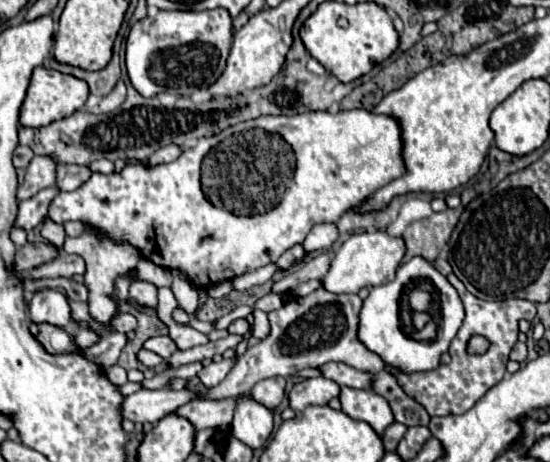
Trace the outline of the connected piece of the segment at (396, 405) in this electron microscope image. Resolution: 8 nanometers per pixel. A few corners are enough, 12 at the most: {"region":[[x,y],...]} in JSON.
{"region":[[323,287],[269,311],[271,333],[209,397],[341,361],[373,375],[395,421],[427,425],[357,341],[361,299]]}

